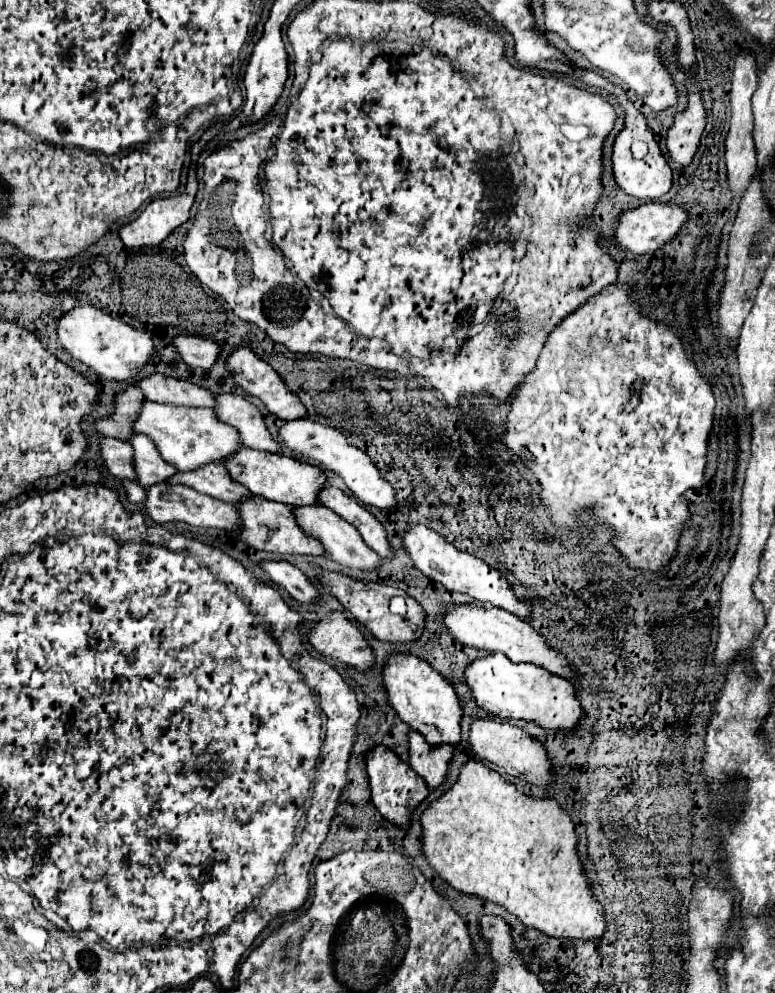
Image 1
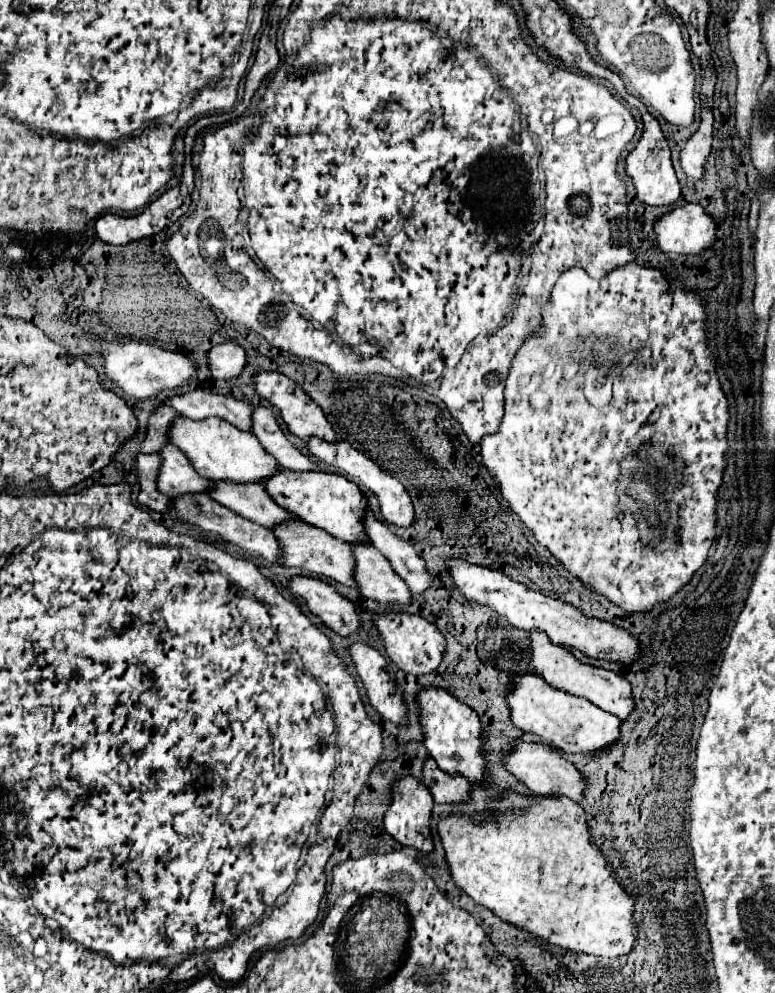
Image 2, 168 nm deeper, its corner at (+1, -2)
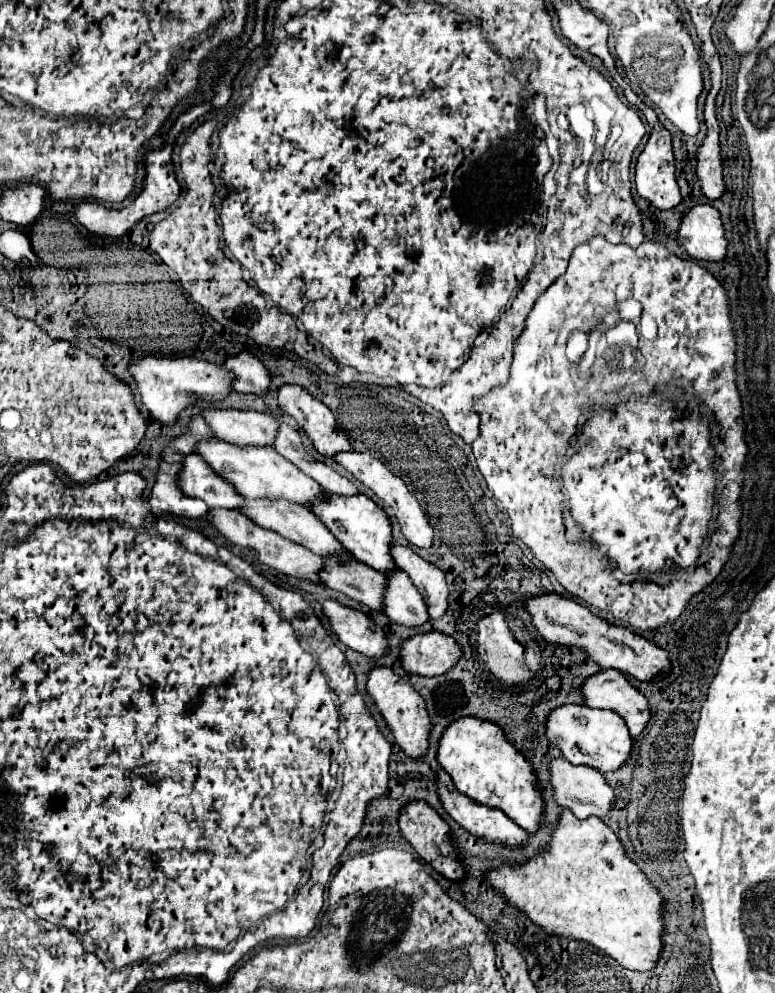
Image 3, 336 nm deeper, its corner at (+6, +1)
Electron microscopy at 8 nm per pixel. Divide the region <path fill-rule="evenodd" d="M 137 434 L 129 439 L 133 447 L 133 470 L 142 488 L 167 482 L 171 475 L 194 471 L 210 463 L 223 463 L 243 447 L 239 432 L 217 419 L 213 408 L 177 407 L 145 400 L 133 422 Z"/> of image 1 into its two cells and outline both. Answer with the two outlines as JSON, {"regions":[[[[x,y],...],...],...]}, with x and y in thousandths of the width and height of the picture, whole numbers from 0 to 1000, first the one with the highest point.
{"regions":[[[[187,403],[172,425],[172,433],[191,438],[212,465],[227,469],[231,475],[250,474],[271,466],[288,466],[314,450],[307,433],[280,422],[275,411],[228,410]]],[[[172,438],[166,448],[172,450],[172,473],[183,491],[191,492],[203,486],[215,485],[221,478],[231,476],[227,469],[212,465],[191,438]]]]}

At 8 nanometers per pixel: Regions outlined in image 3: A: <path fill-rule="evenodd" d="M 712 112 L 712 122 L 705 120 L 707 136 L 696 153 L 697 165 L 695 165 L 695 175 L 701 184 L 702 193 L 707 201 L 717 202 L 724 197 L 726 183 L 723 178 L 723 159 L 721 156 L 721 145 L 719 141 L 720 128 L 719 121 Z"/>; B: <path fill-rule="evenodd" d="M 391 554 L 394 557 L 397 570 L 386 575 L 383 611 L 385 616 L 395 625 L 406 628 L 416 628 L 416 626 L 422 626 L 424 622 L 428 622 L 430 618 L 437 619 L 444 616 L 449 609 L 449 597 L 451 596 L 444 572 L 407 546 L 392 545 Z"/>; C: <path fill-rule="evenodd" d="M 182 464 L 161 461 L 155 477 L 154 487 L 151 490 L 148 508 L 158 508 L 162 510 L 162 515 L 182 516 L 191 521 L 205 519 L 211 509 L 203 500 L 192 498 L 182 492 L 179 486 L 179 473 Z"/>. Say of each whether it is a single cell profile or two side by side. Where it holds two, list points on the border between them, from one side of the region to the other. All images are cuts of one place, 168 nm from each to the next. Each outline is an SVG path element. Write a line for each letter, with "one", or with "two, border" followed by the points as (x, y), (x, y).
A: one
B: two, border (397, 569), (401, 569), (407, 575), (411, 583), (422, 595), (427, 612), (431, 617)
C: one

